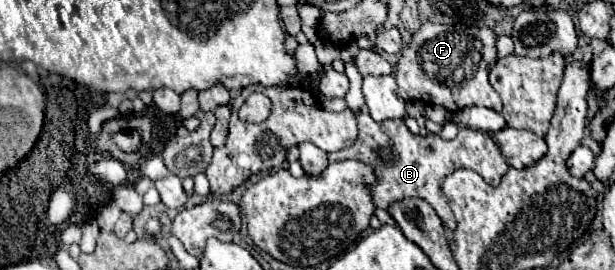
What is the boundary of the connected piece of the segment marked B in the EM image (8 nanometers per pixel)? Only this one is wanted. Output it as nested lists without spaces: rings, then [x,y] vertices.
[[[357,113],[357,125],[359,125],[359,137],[351,147],[345,147],[337,153],[327,153],[315,147],[313,143],[299,143],[299,163],[303,165],[303,171],[311,177],[319,177],[329,163],[355,159],[361,163],[367,163],[375,173],[375,183],[371,189],[371,199],[375,207],[387,209],[391,203],[407,197],[419,197],[425,199],[441,217],[443,225],[449,229],[457,227],[455,215],[449,207],[449,201],[445,199],[441,185],[447,175],[451,175],[455,169],[473,169],[477,171],[489,185],[497,185],[501,177],[507,173],[507,163],[499,153],[499,147],[495,147],[489,133],[479,129],[461,127],[457,137],[451,141],[445,141],[437,133],[429,135],[413,135],[401,119],[391,119],[383,123],[375,123],[369,113]]]

